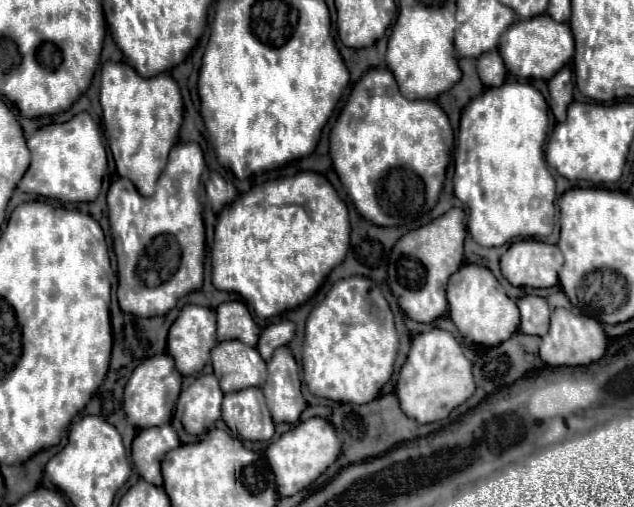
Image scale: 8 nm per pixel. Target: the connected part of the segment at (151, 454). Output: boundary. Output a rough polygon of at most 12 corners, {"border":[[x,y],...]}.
{"border":[[173,426],[135,436],[131,461],[147,482],[161,486],[161,458],[179,446]]}

